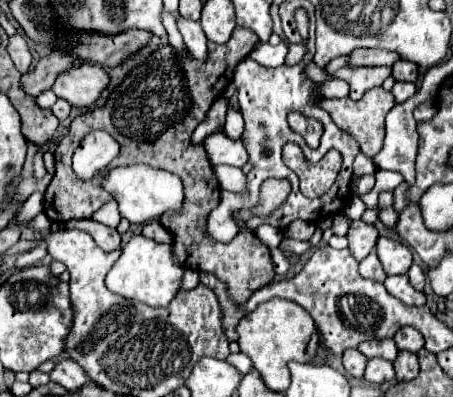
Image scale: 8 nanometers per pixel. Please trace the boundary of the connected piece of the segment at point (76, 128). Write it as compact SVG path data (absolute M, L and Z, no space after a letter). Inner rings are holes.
M236 28L226 44L208 44L210 58L206 62L190 58L188 52L186 56L178 56L178 52L174 52L170 46L154 52L146 64L130 72L130 76L116 88L114 96L110 94L102 108L82 112L72 120L68 134L58 142L54 152L56 172L44 194L44 214L54 222L90 218L100 206L112 200L112 196L100 186L102 178L80 180L72 170L72 152L80 140L92 130L106 130L120 144L120 154L112 164L114 168L148 164L152 168L162 168L180 176L184 184L184 204L176 214L166 214L160 220L160 224L172 236L174 260L178 266L184 270L214 274L228 286L228 298L234 304L244 304L254 290L262 288L266 282L270 284L276 276L270 250L254 232L242 226L228 244L220 244L204 236L206 216L212 208L218 206L220 200L220 186L210 162L206 160L206 152L202 152L202 146L190 144L190 134L204 118L214 98L218 98L224 92L224 86L232 82L234 68L250 54L256 42L258 36L254 36L254 32ZM164 120L172 120L172 126L164 128Z

